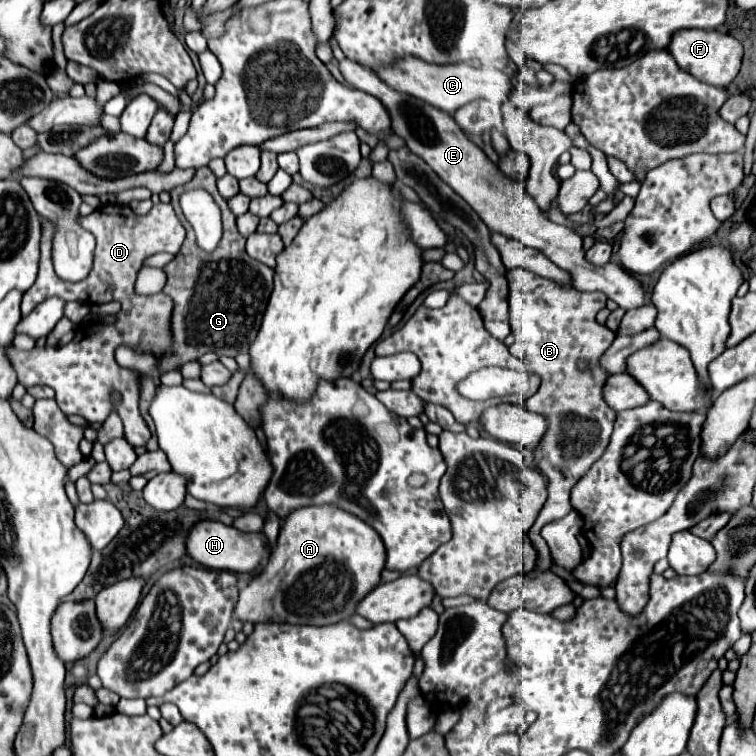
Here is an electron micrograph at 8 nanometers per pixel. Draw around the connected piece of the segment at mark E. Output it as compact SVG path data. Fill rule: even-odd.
M344 57L340 61L340 73L344 79L376 99L382 101L382 105L388 109L390 119L392 119L392 131L406 141L406 147L422 157L442 181L446 181L458 195L462 195L468 205L486 221L490 231L498 231L502 235L510 235L518 239L522 245L532 247L546 255L552 263L560 265L562 269L570 271L574 277L574 287L582 291L600 291L608 299L616 301L622 309L634 309L638 305L646 305L648 299L644 297L642 285L626 273L616 261L610 261L604 267L590 265L584 259L584 249L582 249L582 237L576 235L570 227L566 225L556 225L548 217L542 217L542 213L536 209L532 197L526 193L524 183L510 181L506 179L494 165L492 161L482 153L480 147L476 147L458 127L452 115L432 107L426 101L420 101L408 93L398 93L396 89L388 87L378 73L374 73L370 67L360 65L354 59Z

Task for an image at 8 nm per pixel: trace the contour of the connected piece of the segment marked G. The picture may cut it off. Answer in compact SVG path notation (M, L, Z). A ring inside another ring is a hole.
M200 167L190 183L174 187L170 191L170 197L172 197L170 205L174 207L180 223L186 227L186 239L182 245L182 251L164 267L168 281L162 293L172 297L174 301L172 319L170 319L172 345L168 351L164 351L156 359L158 373L178 369L186 361L198 359L208 351L214 351L218 355L222 353L228 357L234 357L236 353L246 353L260 329L262 315L272 291L272 277L274 277L274 269L250 259L250 255L244 251L246 239L238 233L236 217L230 213L226 201L220 197L216 189L216 177L208 167ZM196 187L206 189L222 211L224 235L214 253L200 253L194 241L194 231L190 229L190 223L184 219L178 205L178 195L186 189L196 189Z

